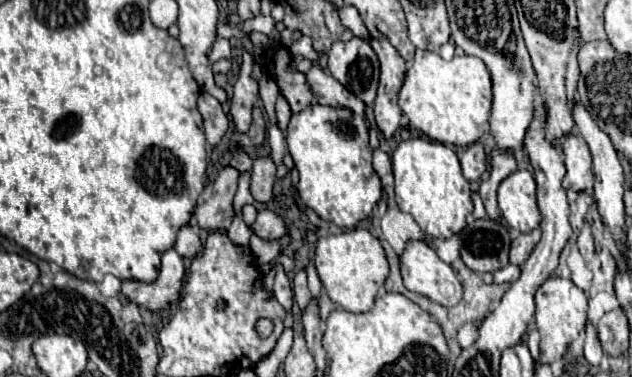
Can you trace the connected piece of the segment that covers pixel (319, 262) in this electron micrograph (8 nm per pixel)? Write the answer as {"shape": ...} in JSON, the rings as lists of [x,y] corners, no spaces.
{"shape":[[[365,228],[347,230],[329,238],[319,238],[315,248],[317,274],[327,296],[347,312],[367,312],[373,308],[379,288],[389,276],[389,264],[381,242]]]}

